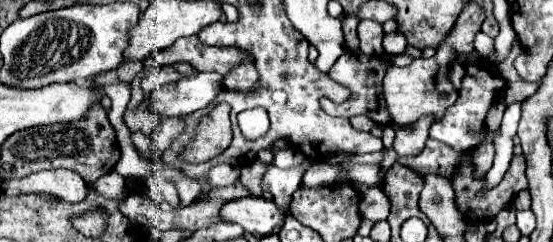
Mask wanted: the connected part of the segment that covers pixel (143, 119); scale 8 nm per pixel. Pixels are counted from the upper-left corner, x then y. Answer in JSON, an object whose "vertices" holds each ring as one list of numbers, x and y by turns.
{"vertices":[[147,95,139,103,137,111,125,111,125,117,123,119,125,119,125,123,127,123,129,129,139,131,143,135,153,135,159,129,159,125,161,125,161,121,151,113,151,109,147,105]]}

